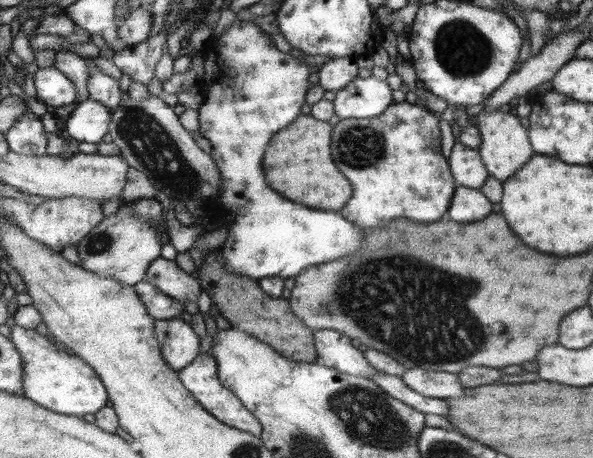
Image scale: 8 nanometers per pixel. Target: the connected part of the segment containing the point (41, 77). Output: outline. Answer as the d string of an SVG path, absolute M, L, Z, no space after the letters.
M55 66L38 68L34 73L34 85L38 100L50 109L70 105L79 99L75 82Z

